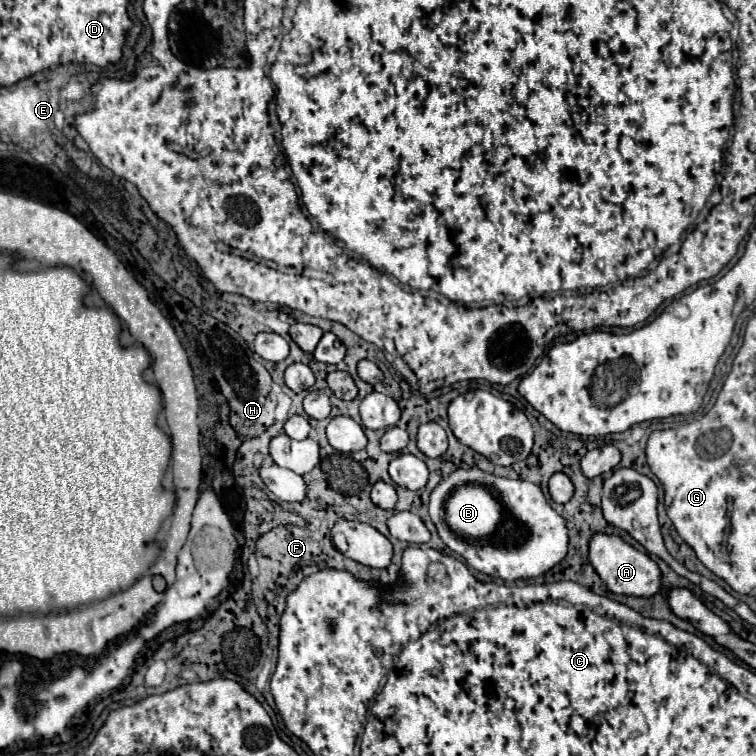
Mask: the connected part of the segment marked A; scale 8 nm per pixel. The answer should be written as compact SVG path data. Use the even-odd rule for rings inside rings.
M595 534L589 544L589 558L601 580L607 584L607 588L615 594L627 594L627 596L653 596L661 588L661 572L657 564L643 552L635 550L627 542L623 542L617 536L607 534Z

